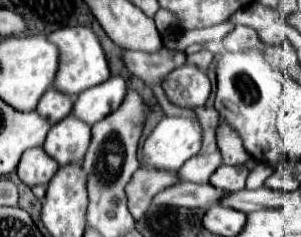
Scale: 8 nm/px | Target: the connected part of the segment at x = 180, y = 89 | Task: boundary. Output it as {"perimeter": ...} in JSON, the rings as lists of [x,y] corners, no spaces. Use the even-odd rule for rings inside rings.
{"perimeter":[[[188,62],[172,70],[164,78],[162,88],[166,90],[166,96],[182,108],[204,106],[210,96],[210,80],[206,72]]]}

